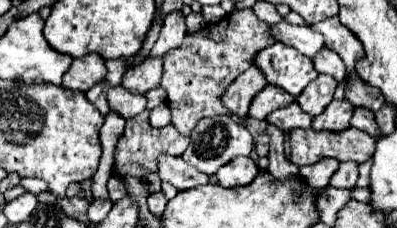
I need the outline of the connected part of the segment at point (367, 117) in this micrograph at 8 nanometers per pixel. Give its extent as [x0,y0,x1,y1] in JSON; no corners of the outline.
[350,107,378,139]

